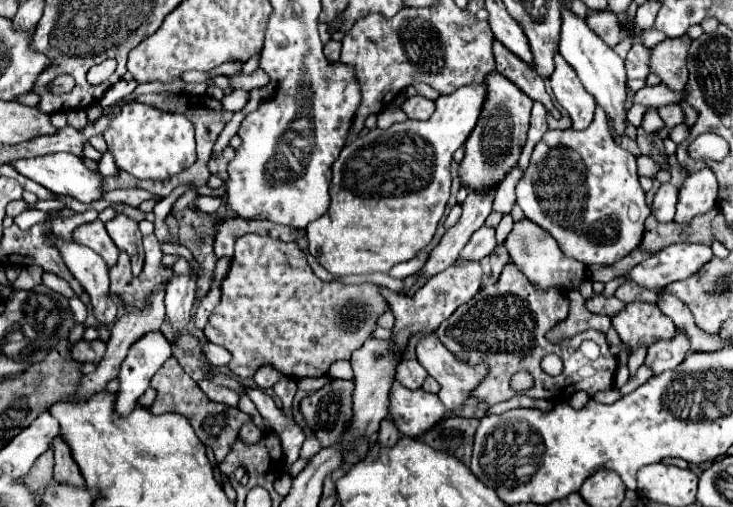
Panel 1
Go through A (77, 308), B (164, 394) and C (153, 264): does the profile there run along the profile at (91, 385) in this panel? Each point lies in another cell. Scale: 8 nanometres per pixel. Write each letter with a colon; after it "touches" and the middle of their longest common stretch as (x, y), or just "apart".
A: apart
B: apart
C: touches (148, 297)

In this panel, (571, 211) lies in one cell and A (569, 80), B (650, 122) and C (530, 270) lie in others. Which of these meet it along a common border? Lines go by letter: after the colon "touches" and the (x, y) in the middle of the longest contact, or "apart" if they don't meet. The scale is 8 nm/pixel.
A: touches (589, 123)
B: apart
C: touches (556, 241)

